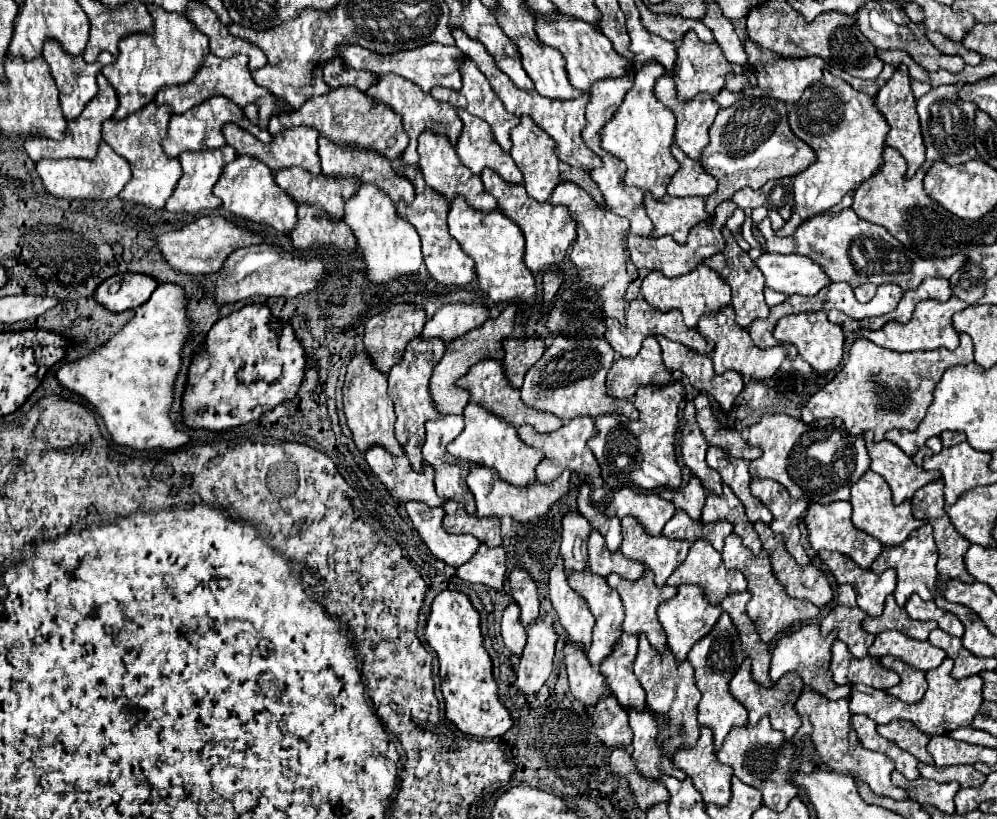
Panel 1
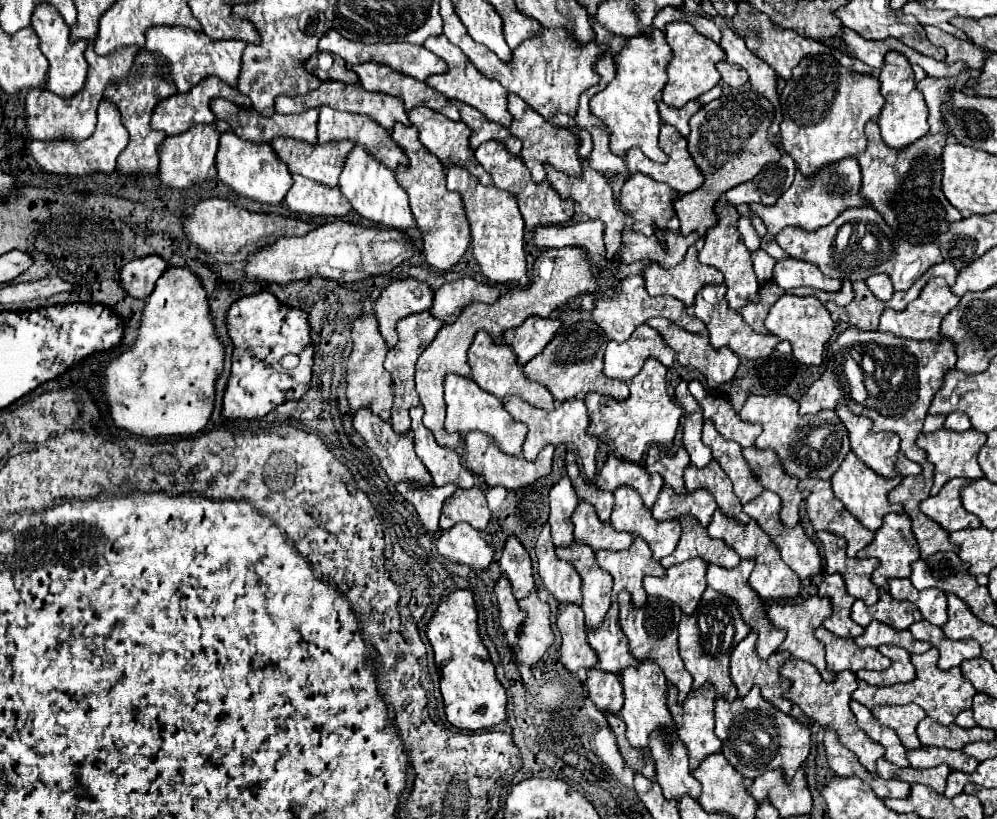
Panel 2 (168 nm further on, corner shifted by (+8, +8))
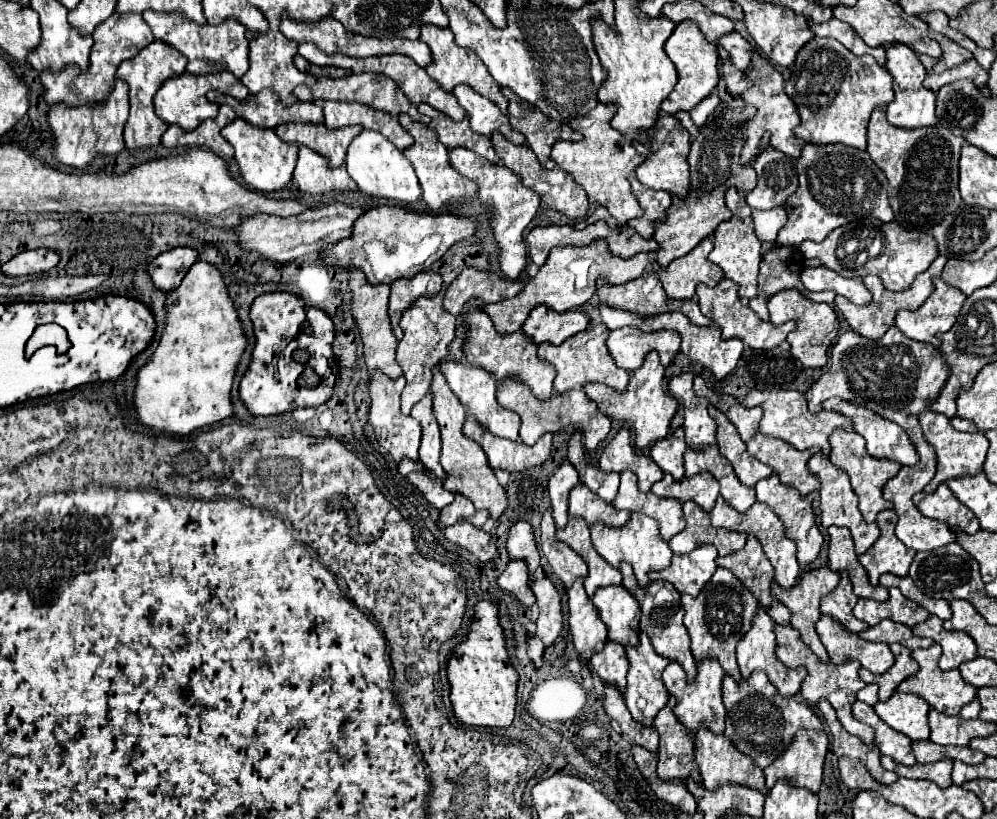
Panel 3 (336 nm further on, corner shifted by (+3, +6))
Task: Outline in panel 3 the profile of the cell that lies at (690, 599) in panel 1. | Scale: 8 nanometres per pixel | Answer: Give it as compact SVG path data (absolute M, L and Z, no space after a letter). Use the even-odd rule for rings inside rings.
M700 546L686 556L674 556L672 564L666 570L650 574L650 580L666 580L680 594L696 598L716 572L716 558L714 546Z

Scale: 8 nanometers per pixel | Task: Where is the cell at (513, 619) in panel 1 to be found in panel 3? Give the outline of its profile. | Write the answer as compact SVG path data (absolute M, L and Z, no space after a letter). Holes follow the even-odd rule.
M510 560L508 568L498 578L498 586L502 590L512 592L520 600L520 604L526 606L526 608L534 606L534 602L536 602L530 586L528 586L528 570L526 570L526 564L520 562L520 560Z

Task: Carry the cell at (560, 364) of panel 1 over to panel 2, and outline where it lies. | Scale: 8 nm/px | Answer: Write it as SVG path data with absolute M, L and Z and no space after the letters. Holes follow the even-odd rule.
M591 320L567 324L545 346L541 354L525 364L525 374L529 380L545 384L553 398L559 402L575 396L585 396L587 392L601 392L617 400L625 400L629 396L627 384L623 380L609 380L609 376L603 374L603 352L607 342L609 338L605 336L605 332L601 332L601 328L597 328L597 324L593 324Z

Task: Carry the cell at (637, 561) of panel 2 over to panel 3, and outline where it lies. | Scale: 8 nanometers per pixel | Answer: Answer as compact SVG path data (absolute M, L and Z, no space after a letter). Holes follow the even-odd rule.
M632 514L630 518L630 526L624 526L622 530L614 530L610 526L592 526L592 544L596 548L596 552L614 568L620 568L622 562L628 562L636 574L638 586L642 590L646 590L646 586L650 584L648 580L648 572L650 570L664 570L670 566L672 560L672 550L666 542L662 542L658 538L658 526L652 518L644 516L644 514Z

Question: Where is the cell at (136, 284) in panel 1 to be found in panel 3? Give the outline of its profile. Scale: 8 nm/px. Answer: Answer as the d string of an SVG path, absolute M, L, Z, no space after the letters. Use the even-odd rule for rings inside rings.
M178 248L170 252L162 252L148 264L148 276L154 286L162 292L170 292L182 282L186 270L196 262L194 250Z

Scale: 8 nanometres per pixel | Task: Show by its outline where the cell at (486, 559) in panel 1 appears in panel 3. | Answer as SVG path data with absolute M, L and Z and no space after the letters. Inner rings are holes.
M458 522L458 524L450 526L450 528L446 528L444 534L446 534L446 538L450 542L466 548L468 552L472 552L482 562L488 562L488 560L492 560L496 556L494 538L488 532L476 528L472 524L468 524L468 522Z

